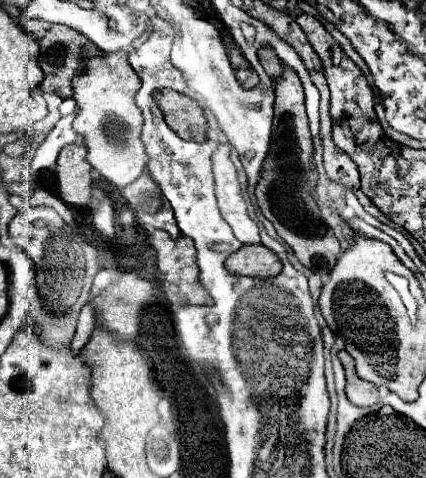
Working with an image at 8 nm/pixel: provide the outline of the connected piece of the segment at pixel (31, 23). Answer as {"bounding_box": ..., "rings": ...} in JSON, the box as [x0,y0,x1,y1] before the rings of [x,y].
{"bounding_box":[21,17,101,99],"rings":[[[21,17],[21,25],[39,41],[41,45],[41,53],[39,53],[39,67],[45,73],[45,79],[41,83],[41,89],[47,93],[55,93],[61,99],[67,99],[73,95],[71,91],[71,79],[75,77],[77,69],[81,67],[85,57],[93,57],[99,55],[101,49],[97,49],[87,37],[83,37],[81,33],[77,33],[75,29],[67,27],[67,25],[55,25],[55,23],[45,23],[45,21],[37,21],[31,17]]]}

